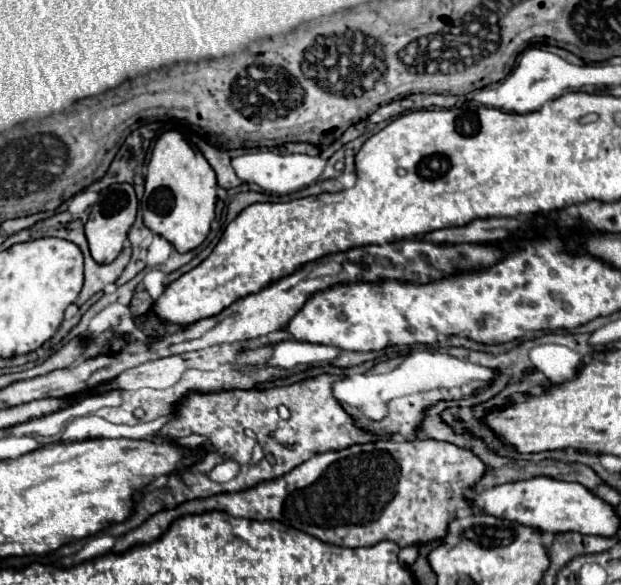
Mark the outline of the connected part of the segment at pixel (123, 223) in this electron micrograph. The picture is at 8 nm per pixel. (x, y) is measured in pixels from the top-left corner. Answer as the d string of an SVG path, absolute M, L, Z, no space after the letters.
M113 184L99 194L99 200L91 208L89 222L85 224L85 236L95 262L109 264L119 256L127 240L127 232L135 222L135 216L137 216L137 196L131 184Z

